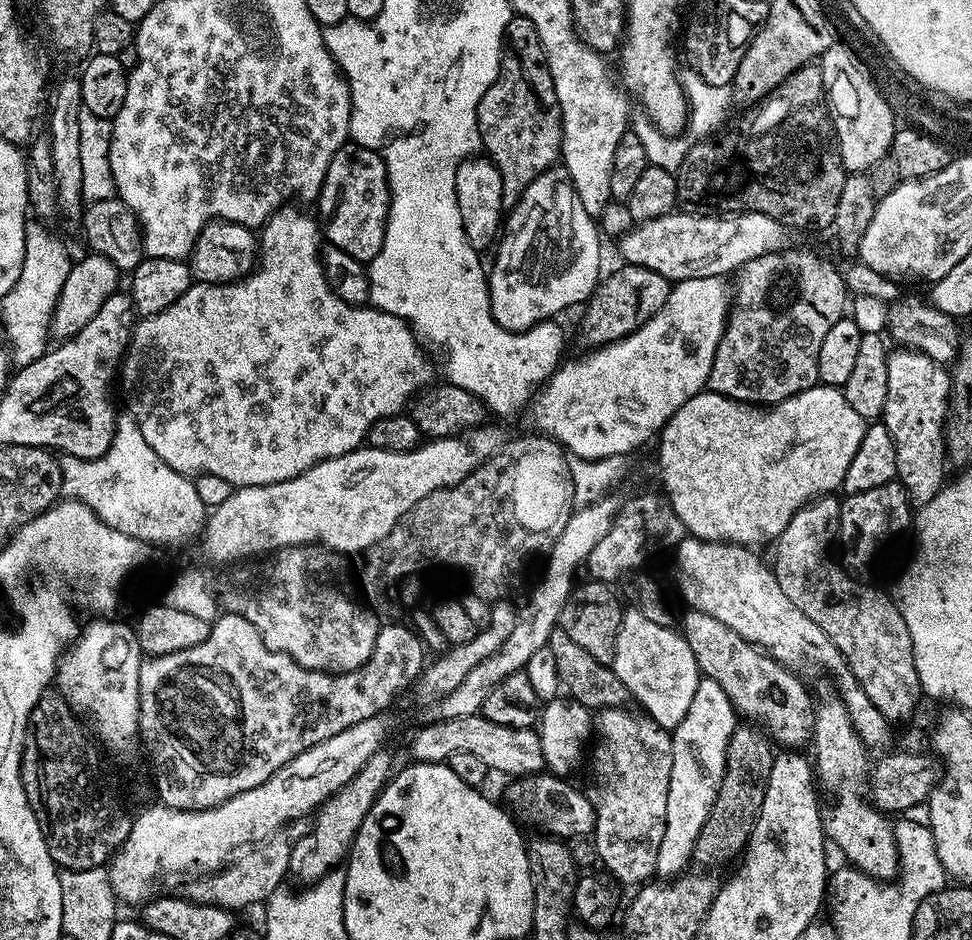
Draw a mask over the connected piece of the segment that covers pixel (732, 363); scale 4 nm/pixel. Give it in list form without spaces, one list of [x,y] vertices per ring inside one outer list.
[[[789,247],[779,254],[769,254],[754,258],[745,264],[734,276],[734,291],[730,296],[730,307],[728,309],[728,321],[724,323],[724,333],[718,342],[718,350],[714,354],[714,366],[710,366],[707,387],[711,391],[729,396],[732,400],[743,400],[745,404],[759,404],[761,406],[771,406],[781,404],[786,398],[794,394],[802,394],[802,390],[810,390],[820,383],[818,374],[818,350],[822,350],[822,341],[826,339],[826,333],[834,322],[845,319],[844,307],[850,301],[850,293],[844,287],[844,279],[840,277],[837,265],[831,264],[824,256],[815,256],[812,252],[803,252],[800,248]]]

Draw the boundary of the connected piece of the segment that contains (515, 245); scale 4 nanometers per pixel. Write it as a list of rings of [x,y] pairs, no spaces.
[[[563,167],[547,168],[522,194],[522,198],[507,213],[502,235],[495,245],[496,261],[487,273],[490,306],[498,326],[511,332],[525,332],[544,320],[559,317],[563,308],[583,305],[602,279],[600,272],[600,240],[602,233],[597,221],[586,214],[578,194],[574,194],[568,174]]]

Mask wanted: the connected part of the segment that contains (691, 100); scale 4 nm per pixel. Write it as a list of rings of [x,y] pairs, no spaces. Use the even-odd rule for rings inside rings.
[[[681,71],[678,79],[684,88],[684,97],[688,99],[688,122],[682,134],[659,132],[652,119],[648,117],[647,112],[643,110],[637,111],[637,116],[635,113],[630,120],[630,131],[638,138],[638,142],[642,142],[642,147],[646,149],[646,158],[649,164],[671,173],[675,173],[676,169],[682,166],[682,162],[694,142],[711,137],[717,130],[725,127],[723,124],[724,118],[728,114],[728,106],[732,106],[734,102],[731,87],[710,86],[710,82],[706,82],[697,72]]]

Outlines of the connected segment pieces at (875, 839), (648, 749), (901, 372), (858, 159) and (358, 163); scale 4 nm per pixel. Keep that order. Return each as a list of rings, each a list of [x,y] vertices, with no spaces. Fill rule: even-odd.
[[[832,694],[821,704],[819,701],[815,710],[814,730],[810,741],[814,776],[822,785],[823,791],[825,788],[830,795],[836,796],[832,809],[829,812],[827,809],[823,817],[827,839],[831,843],[833,840],[840,847],[841,854],[848,859],[845,861],[850,862],[851,867],[861,870],[875,880],[891,881],[899,873],[900,858],[896,849],[893,821],[865,796],[865,777],[870,771],[869,745],[864,744],[854,730],[848,708],[839,695]]]
[[[621,706],[618,708],[601,708],[594,716],[594,743],[591,745],[590,754],[592,750],[592,792],[590,791],[590,799],[592,802],[592,809],[596,815],[596,826],[594,829],[594,841],[596,840],[596,856],[602,863],[608,867],[608,872],[616,880],[621,880],[624,884],[632,884],[631,886],[640,886],[645,882],[651,881],[656,876],[656,862],[658,860],[658,846],[662,846],[662,834],[666,830],[666,790],[670,790],[670,762],[672,761],[672,738],[669,729],[658,726],[658,722],[654,722],[643,711],[635,710],[636,712],[627,712],[627,707]]]
[[[903,346],[889,351],[886,375],[886,406],[882,423],[886,430],[890,430],[890,438],[894,438],[898,482],[908,492],[913,505],[929,504],[946,483],[944,426],[948,418],[952,378],[945,365]]]
[[[833,42],[819,56],[818,63],[826,89],[828,115],[832,118],[832,130],[844,171],[867,173],[879,159],[891,153],[892,139],[898,127],[897,113],[876,87],[871,71],[844,43]]]
[[[351,142],[343,144],[330,158],[330,166],[326,170],[326,178],[320,187],[318,205],[318,220],[322,225],[322,236],[331,247],[338,250],[346,250],[350,258],[361,262],[371,262],[382,250],[382,242],[386,234],[386,222],[388,221],[388,175],[382,158],[374,150],[370,150],[361,144]]]

